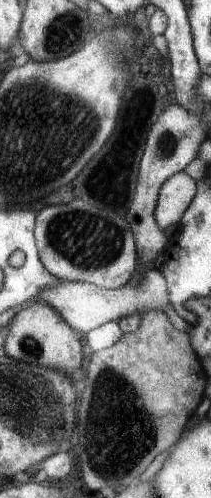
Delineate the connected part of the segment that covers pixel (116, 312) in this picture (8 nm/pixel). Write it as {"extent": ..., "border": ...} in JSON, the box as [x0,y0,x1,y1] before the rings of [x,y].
{"extent":[27,267,170,333],"border":[[[155,267],[143,275],[139,285],[127,283],[121,287],[106,290],[90,283],[63,280],[63,285],[55,285],[55,289],[43,289],[43,293],[39,293],[33,300],[27,300],[27,305],[35,303],[35,300],[51,305],[74,326],[76,331],[88,333],[103,324],[122,320],[123,317],[131,317],[135,313],[145,315],[150,311],[164,311],[165,306],[170,303],[170,291],[166,276],[162,270]]]}

